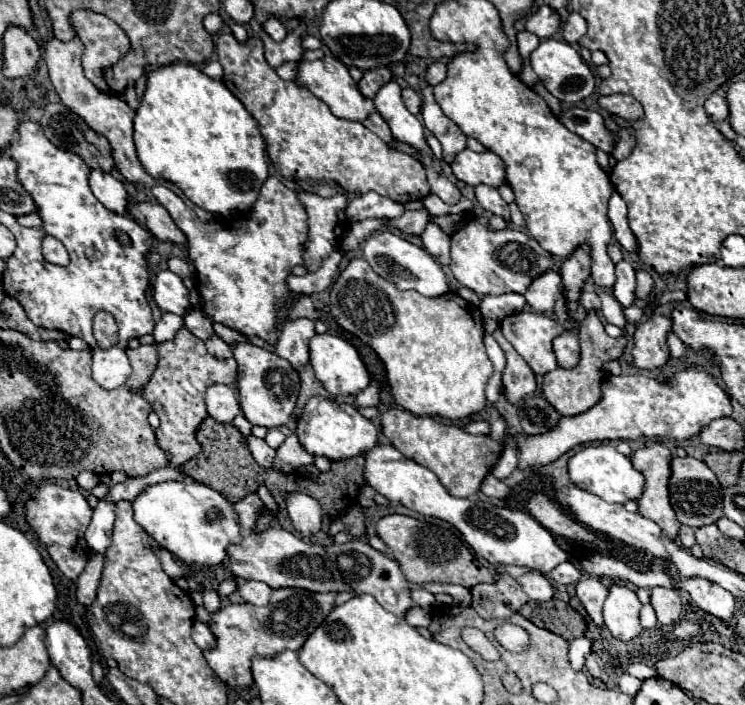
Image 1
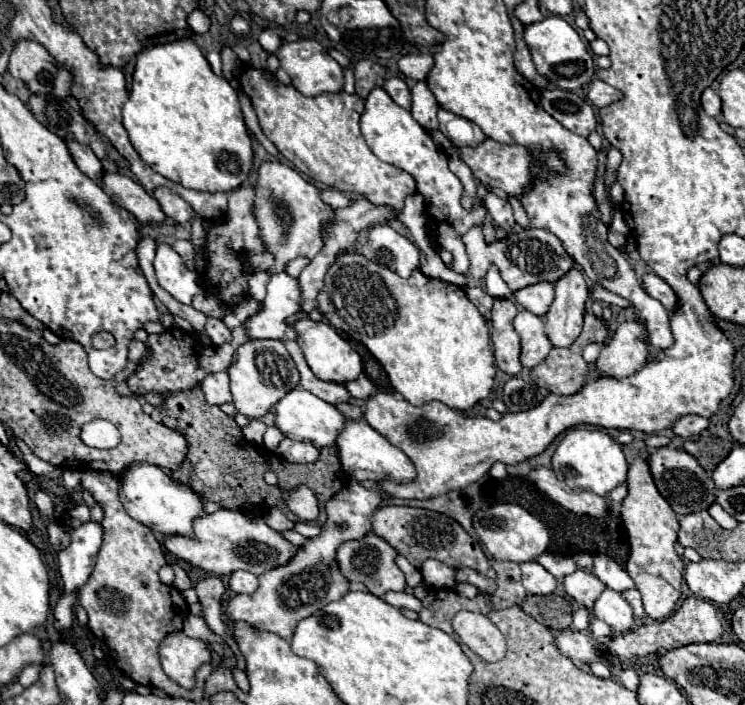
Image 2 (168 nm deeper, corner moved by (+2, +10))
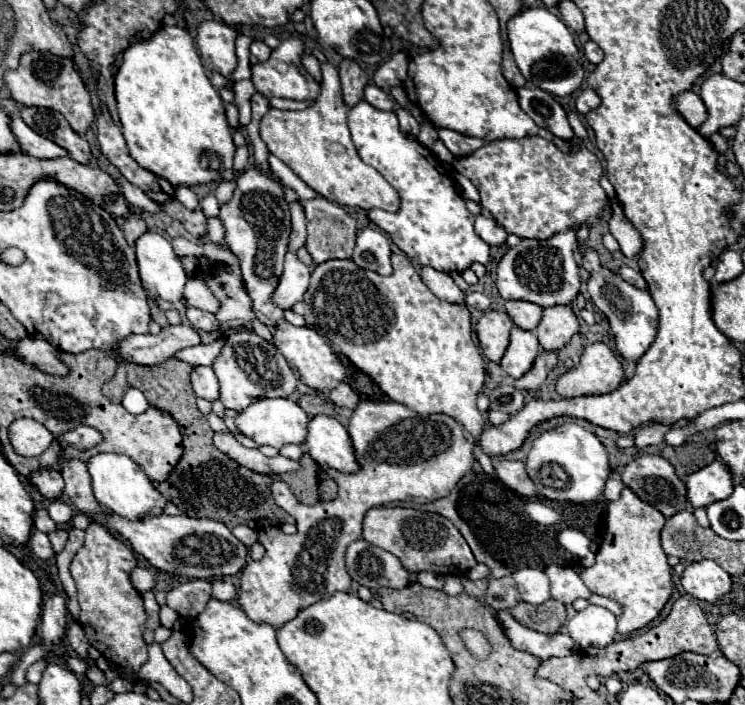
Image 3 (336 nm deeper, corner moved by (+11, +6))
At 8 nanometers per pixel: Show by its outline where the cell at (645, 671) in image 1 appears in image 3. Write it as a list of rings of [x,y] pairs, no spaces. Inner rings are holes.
[[[550,564],[546,568],[546,574],[552,584],[552,598],[554,600],[568,604],[568,602],[574,602],[576,598],[590,598],[590,590],[586,588],[582,578],[572,568]]]

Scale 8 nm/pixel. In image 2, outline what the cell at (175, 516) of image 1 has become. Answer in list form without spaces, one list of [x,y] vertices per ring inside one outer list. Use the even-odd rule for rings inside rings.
[[[131,464],[119,480],[119,498],[131,518],[143,522],[155,532],[169,536],[193,536],[193,520],[203,516],[205,500],[189,486],[173,480],[165,470],[153,464]]]

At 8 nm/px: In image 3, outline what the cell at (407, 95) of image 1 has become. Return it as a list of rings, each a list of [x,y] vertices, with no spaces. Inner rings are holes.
[[[368,84],[364,88],[364,100],[378,110],[392,110],[394,108],[394,100],[390,98],[390,94],[374,84]]]

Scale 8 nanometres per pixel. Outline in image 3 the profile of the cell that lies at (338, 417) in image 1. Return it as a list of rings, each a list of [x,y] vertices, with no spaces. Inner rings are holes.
[[[260,398],[252,402],[246,410],[238,412],[236,416],[236,430],[242,436],[252,438],[258,446],[274,446],[282,448],[284,444],[304,444],[306,438],[306,426],[308,426],[310,416],[290,398]]]

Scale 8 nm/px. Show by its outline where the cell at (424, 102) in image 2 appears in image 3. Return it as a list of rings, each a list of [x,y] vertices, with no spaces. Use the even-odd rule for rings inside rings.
[[[396,108],[396,114],[398,114],[398,120],[400,120],[400,130],[402,130],[404,134],[416,138],[418,132],[420,132],[420,124],[416,122],[416,118],[414,118],[410,112],[402,110],[402,108]]]

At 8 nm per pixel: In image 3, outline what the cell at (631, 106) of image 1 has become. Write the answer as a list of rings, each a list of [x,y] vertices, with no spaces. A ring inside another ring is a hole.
[[[590,88],[582,90],[580,96],[576,98],[576,110],[578,110],[580,114],[588,114],[590,110],[594,110],[594,108],[598,108],[598,106],[600,106],[600,98],[598,98],[598,94],[596,94],[594,90],[590,90]]]

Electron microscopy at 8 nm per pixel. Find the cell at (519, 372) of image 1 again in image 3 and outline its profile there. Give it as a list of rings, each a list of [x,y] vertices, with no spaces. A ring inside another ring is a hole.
[[[486,310],[478,322],[476,322],[476,336],[480,342],[480,348],[484,356],[492,362],[500,362],[506,348],[508,348],[508,336],[512,328],[512,320],[506,312],[500,310]]]

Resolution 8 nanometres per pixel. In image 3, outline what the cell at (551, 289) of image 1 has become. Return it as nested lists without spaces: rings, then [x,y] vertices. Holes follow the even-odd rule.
[[[508,300],[506,302],[506,312],[514,326],[524,328],[524,330],[534,330],[542,318],[542,308],[532,304],[532,302],[522,302],[522,300]]]

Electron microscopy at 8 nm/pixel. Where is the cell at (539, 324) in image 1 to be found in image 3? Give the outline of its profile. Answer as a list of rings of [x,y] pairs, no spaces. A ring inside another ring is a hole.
[[[514,326],[510,332],[510,344],[500,360],[500,366],[508,376],[520,378],[524,376],[524,372],[528,372],[528,368],[532,368],[538,354],[540,342],[536,340],[536,336],[532,332]]]

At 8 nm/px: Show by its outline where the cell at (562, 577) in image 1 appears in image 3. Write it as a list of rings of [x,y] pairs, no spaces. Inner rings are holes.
[[[562,530],[558,540],[570,554],[578,556],[584,566],[594,564],[594,554],[590,552],[590,544],[588,544],[590,540],[580,530]]]

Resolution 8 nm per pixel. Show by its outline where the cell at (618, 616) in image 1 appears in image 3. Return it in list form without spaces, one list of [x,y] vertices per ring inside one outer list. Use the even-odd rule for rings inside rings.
[[[588,606],[568,620],[566,632],[576,642],[576,650],[586,650],[588,646],[604,648],[614,642],[616,616],[606,608]]]

